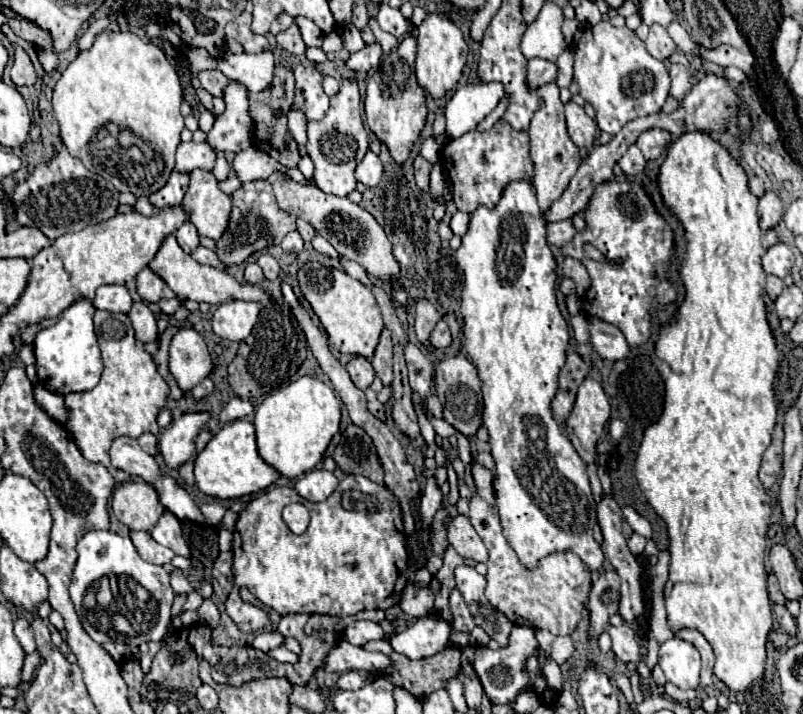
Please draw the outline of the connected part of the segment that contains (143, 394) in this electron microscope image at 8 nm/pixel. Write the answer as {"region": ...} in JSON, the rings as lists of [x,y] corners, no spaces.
{"region":[[[95,310],[95,334],[97,334],[99,348],[101,348],[101,358],[103,358],[103,374],[101,374],[101,380],[99,380],[99,384],[93,390],[67,394],[65,396],[65,404],[67,404],[69,412],[71,412],[71,416],[69,416],[69,428],[71,428],[71,432],[73,432],[73,426],[75,426],[75,430],[83,436],[83,438],[75,438],[81,454],[89,462],[103,464],[111,472],[111,476],[115,478],[115,468],[111,466],[109,454],[107,454],[109,452],[109,446],[111,446],[111,440],[117,438],[117,436],[123,436],[123,434],[133,436],[133,438],[141,436],[143,432],[159,434],[161,428],[157,426],[157,414],[159,414],[159,410],[167,402],[169,386],[157,374],[155,362],[145,352],[143,344],[133,336],[133,326],[131,326],[127,314],[113,314],[113,312],[107,312],[107,310]]]}

